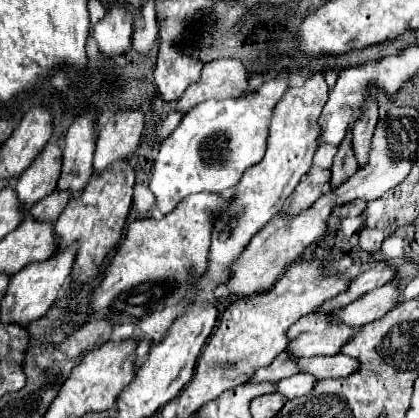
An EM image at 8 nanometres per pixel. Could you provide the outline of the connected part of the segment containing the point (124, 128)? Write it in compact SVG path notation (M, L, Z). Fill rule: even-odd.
M140 110L120 112L110 116L108 124L100 130L94 152L94 172L106 170L116 160L128 160L140 144L144 114Z

